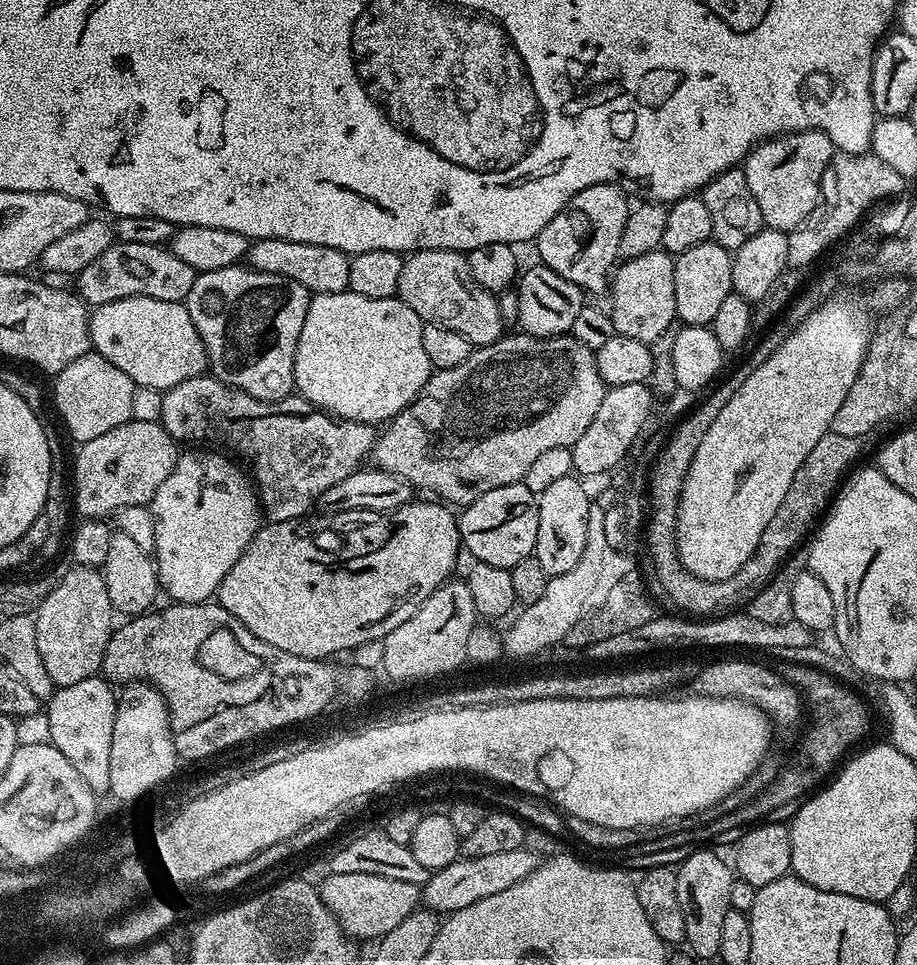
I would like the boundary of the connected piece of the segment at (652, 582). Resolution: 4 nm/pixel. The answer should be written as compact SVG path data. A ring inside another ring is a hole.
M677 514L672 515L672 524L664 524L664 520L650 520L650 530L654 532L650 554L656 570L648 578L649 595L657 602L670 604L675 611L697 619L710 619L739 611L754 599L776 575L777 568L768 568L760 580L748 580L744 588L720 588L720 580L700 579L690 574L680 564L676 550ZM684 584L696 584L696 588L684 588Z

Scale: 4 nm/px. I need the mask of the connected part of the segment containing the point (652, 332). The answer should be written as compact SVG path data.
M657 250L641 256L629 257L615 269L610 280L610 293L612 292L610 315L616 335L638 338L638 342L649 346L655 345L654 342L659 336L669 335L668 327L676 320L675 265L676 261L669 253Z

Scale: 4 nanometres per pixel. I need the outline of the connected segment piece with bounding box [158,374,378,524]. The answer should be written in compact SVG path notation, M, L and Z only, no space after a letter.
M211 374L186 378L186 382L178 382L178 386L163 389L158 423L181 445L215 446L217 449L227 450L245 465L252 464L250 476L260 497L263 519L269 524L287 520L299 521L300 516L306 515L312 507L317 507L322 494L326 494L330 486L338 486L342 478L354 474L371 457L378 435L373 425L341 420L322 408L315 408L302 395L293 394L281 400L250 398L250 394Z

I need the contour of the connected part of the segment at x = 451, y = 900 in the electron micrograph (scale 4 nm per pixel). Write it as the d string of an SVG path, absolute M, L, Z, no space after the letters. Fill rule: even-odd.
M528 847L502 854L482 854L455 860L450 862L450 866L431 873L422 885L423 907L437 914L451 914L466 906L474 906L474 902L490 898L490 894L502 894L502 890L510 890L514 882L522 882L522 878L530 875L541 863L541 857Z

